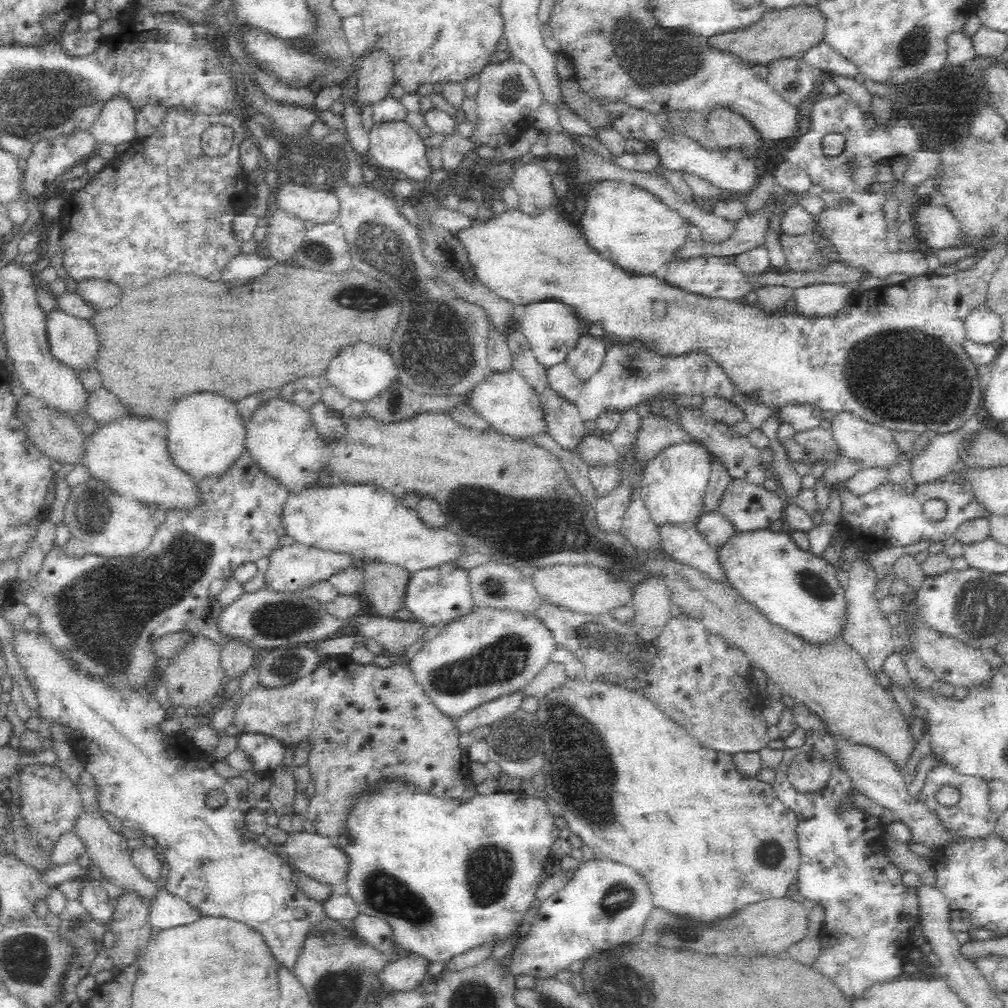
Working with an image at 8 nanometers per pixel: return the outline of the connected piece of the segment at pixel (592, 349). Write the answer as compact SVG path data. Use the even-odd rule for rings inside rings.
M588 333L578 338L574 348L565 356L564 362L585 382L600 370L606 352L604 342Z

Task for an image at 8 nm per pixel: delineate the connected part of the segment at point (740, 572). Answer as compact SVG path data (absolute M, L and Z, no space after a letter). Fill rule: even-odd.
M769 527L735 530L713 549L723 579L729 582L746 602L764 613L774 624L802 635L810 641L825 641L834 633L840 635L844 590L839 585L835 567L832 562L812 554L812 551L800 548L790 535L789 529L778 532L770 530Z

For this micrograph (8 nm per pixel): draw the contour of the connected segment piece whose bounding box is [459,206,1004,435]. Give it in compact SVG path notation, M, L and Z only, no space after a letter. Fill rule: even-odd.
M506 207L502 214L495 215L490 222L476 222L470 230L462 230L460 233L461 240L466 244L472 263L476 267L476 273L486 286L490 287L496 294L499 294L504 300L511 302L514 306L526 307L529 304L542 302L546 300L555 300L574 308L575 314L581 326L590 328L590 325L604 326L603 331L606 334L612 334L616 338L615 342L621 342L626 346L639 346L642 349L653 352L659 358L682 358L690 356L690 354L703 354L708 360L712 361L720 370L721 373L730 381L733 390L741 392L752 400L764 404L768 408L782 409L784 406L816 406L821 411L832 412L835 415L840 413L850 413L854 418L869 422L870 424L883 426L891 431L908 431L916 432L916 434L924 434L931 431L933 434L952 434L963 430L966 422L978 412L978 408L983 408L982 386L980 386L980 376L978 366L972 360L972 357L965 349L967 340L965 335L965 319L974 313L978 308L982 308L985 303L986 285L992 273L1002 258L1004 258L1004 250L992 250L978 257L978 260L968 266L966 270L955 269L948 276L935 275L934 272L919 274L902 280L897 284L882 284L872 288L856 292L844 310L831 316L824 317L808 317L800 313L788 314L785 310L779 313L769 314L764 309L761 309L756 304L750 305L745 298L724 298L714 295L707 295L693 290L688 290L686 287L678 286L668 282L668 279L658 278L656 273L638 274L624 270L621 266L616 265L610 258L602 256L598 250L594 249L583 236L580 227L575 222L570 222L563 219L561 211L557 208L546 208L542 214L534 216L525 214L519 208Z

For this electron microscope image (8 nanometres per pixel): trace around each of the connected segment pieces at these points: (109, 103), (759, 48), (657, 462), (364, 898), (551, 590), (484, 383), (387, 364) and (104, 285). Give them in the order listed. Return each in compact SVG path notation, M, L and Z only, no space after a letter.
M114 93L106 99L99 115L88 128L96 145L102 142L118 145L134 141L137 137L135 109L126 93Z
M806 4L769 10L758 22L736 28L726 34L715 34L706 38L710 48L730 53L744 66L768 65L779 58L798 57L802 51L822 41L824 19L817 7Z
M697 439L671 443L656 454L639 480L639 495L655 523L694 522L703 512L704 495L711 475L711 452Z
M382 777L374 784L366 785L364 790L354 792L354 802L346 809L343 820L343 830L332 839L338 850L346 859L343 882L347 886L347 894L358 905L362 914L384 919L392 925L393 940L402 948L403 952L420 954L430 958L430 961L447 959L460 954L488 940L505 939L514 928L518 928L520 920L528 910L528 906L535 898L535 892L540 884L542 866L551 854L551 844L558 838L559 829L554 824L553 816L548 811L545 800L533 798L518 792L494 792L494 794L474 794L472 798L445 798L424 791L414 779L400 777Z
M588 564L535 567L529 579L542 600L588 615L609 614L613 608L629 604L633 594L632 588L628 588L624 582L610 576L609 572Z
M511 366L506 370L489 370L489 373L476 386L461 395L461 403L470 407L470 410L476 411L476 414L490 422L500 433L514 438L526 438L530 433L546 431L542 413L537 407L538 399L536 398L536 393L519 371Z
M358 340L354 344L342 346L328 362L324 370L328 382L336 386L340 392L354 400L365 401L366 398L378 394L386 388L386 385L394 378L396 368L392 364L392 358L388 356L386 348L370 344L366 340Z
M91 278L74 279L74 290L94 309L112 306L121 291L112 281Z

